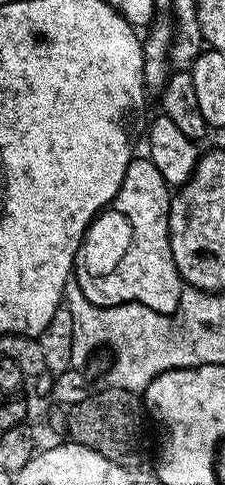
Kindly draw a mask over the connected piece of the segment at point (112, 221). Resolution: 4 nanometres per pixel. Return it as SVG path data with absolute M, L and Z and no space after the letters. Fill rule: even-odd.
M133 158L130 166L126 166L118 194L84 232L84 240L76 252L74 283L91 304L99 308L141 304L167 316L180 307L186 285L178 274L178 266L174 266L174 254L170 250L169 203L170 185L162 178L162 174L158 174L158 166L154 166L154 162L147 158Z

